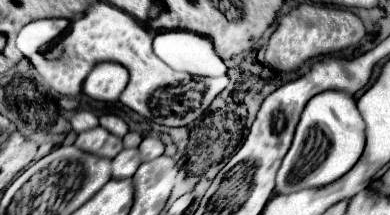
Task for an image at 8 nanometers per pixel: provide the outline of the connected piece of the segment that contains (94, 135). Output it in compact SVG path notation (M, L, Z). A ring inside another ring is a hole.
M96 126L92 130L80 132L74 146L84 152L92 152L96 156L102 156L102 158L114 158L122 150L122 138L110 134L102 126Z

